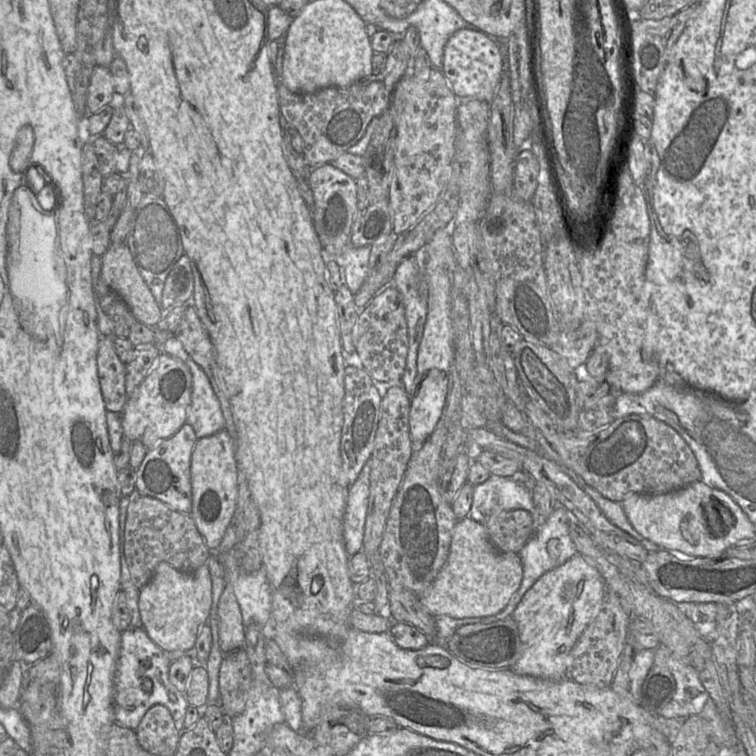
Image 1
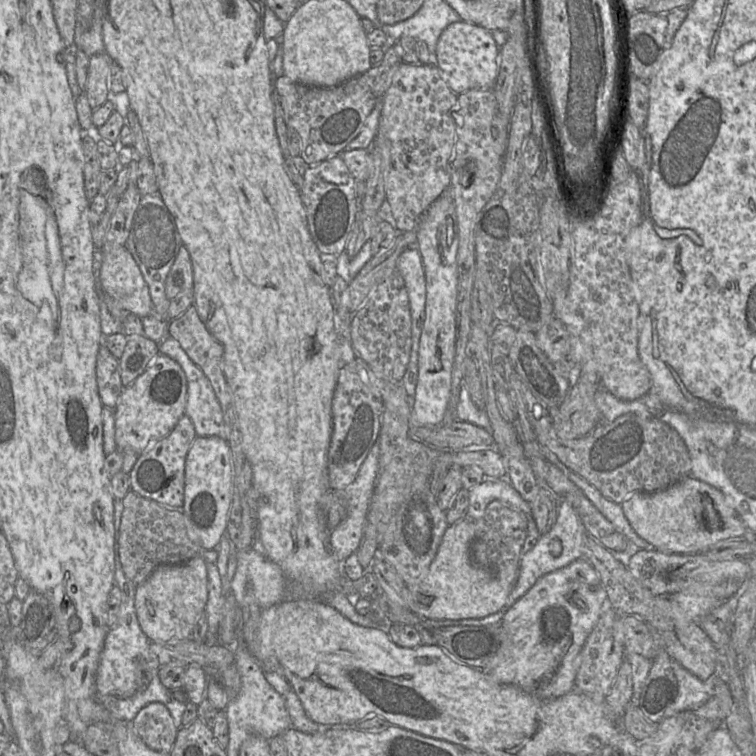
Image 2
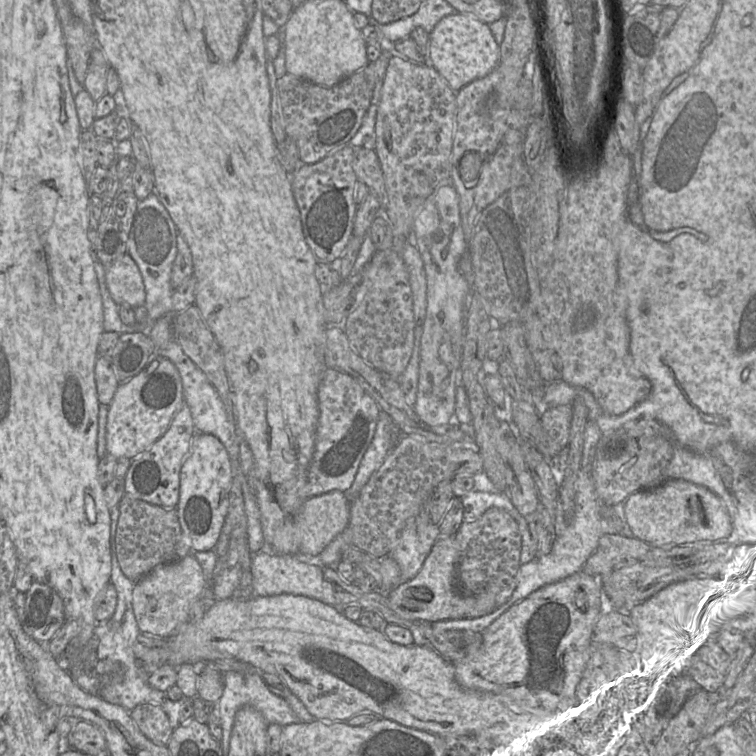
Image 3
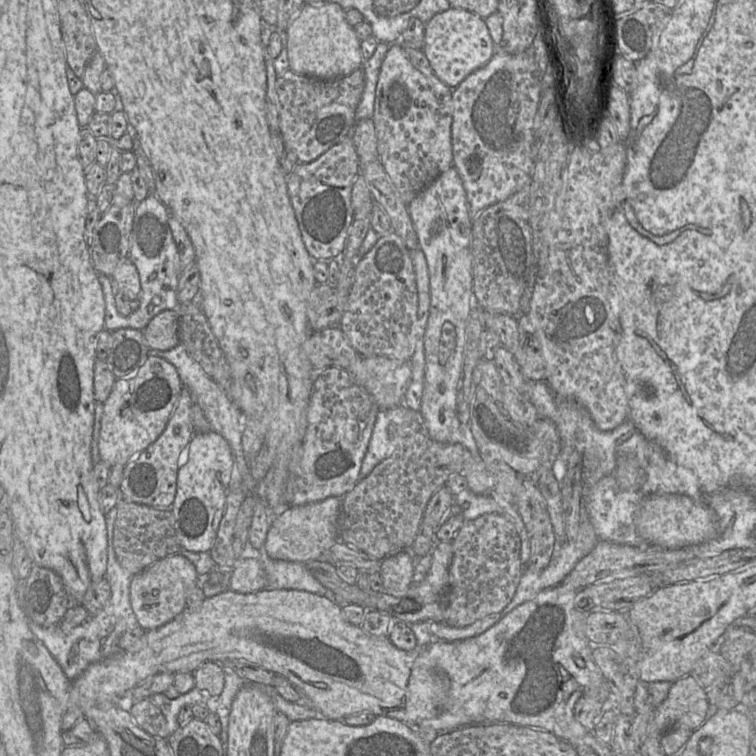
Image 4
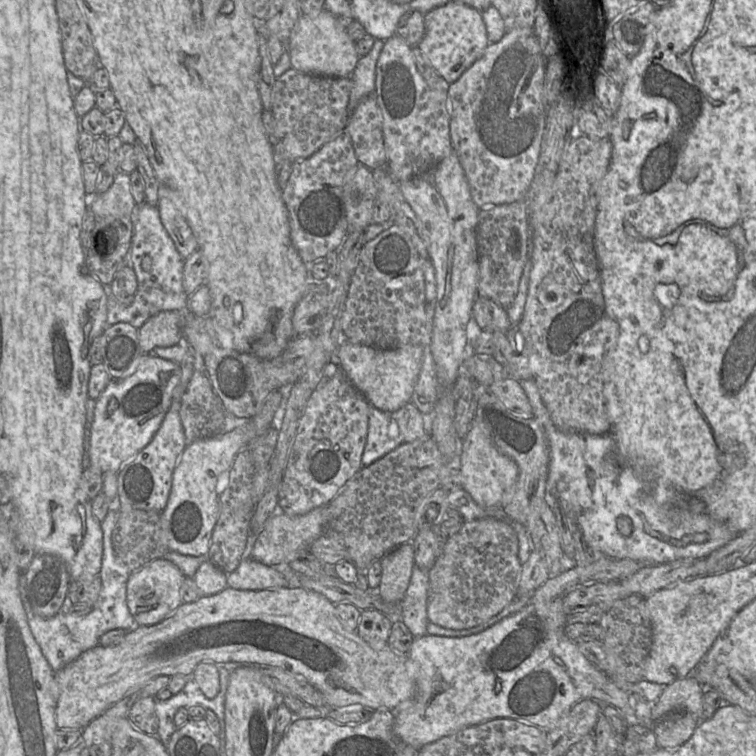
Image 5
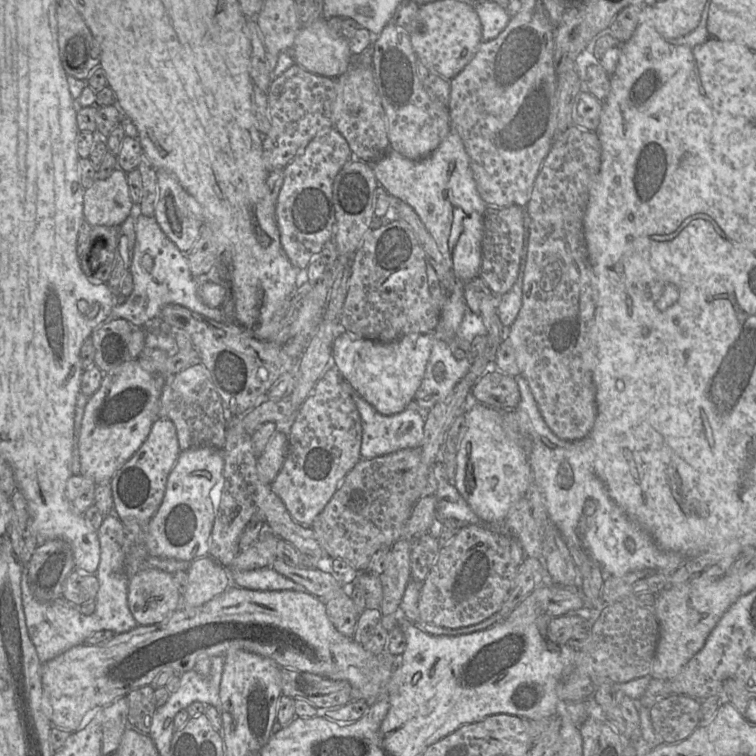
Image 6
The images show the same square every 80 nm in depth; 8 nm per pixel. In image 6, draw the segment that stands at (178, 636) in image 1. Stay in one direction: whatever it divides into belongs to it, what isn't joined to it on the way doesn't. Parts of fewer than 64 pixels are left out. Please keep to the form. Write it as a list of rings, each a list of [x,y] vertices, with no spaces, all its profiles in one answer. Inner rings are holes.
[[[148,568],[129,580],[128,606],[138,625],[164,621],[181,605],[180,594],[171,573]]]

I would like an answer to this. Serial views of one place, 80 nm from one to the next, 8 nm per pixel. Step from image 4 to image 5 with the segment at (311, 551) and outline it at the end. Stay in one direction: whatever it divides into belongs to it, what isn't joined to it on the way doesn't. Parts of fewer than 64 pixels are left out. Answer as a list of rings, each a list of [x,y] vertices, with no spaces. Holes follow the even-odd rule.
[[[327,506],[317,507],[304,515],[289,516],[281,513],[273,515],[257,534],[253,544],[251,558],[267,565],[289,564],[299,551],[308,551],[311,543],[323,535],[327,519]]]

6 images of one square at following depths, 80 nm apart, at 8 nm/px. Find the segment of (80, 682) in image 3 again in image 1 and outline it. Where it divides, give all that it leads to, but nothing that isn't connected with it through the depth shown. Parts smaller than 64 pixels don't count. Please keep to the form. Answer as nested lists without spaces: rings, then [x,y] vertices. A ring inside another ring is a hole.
[[[119,548],[120,563],[121,563],[121,575],[120,575],[120,589],[125,593],[128,608],[131,613],[131,622],[129,626],[121,632],[121,643],[118,659],[116,662],[115,676],[114,676],[114,697],[113,697],[113,712],[115,722],[122,727],[136,730],[141,719],[146,711],[153,705],[164,705],[171,713],[174,720],[174,724],[179,731],[185,730],[184,719],[187,707],[189,706],[185,693],[181,693],[169,680],[169,668],[172,660],[168,657],[168,652],[163,651],[157,646],[148,636],[139,612],[139,589],[133,584],[127,565],[126,557],[124,554],[124,548]],[[147,678],[152,682],[152,689],[146,692],[142,688],[143,680]]]

